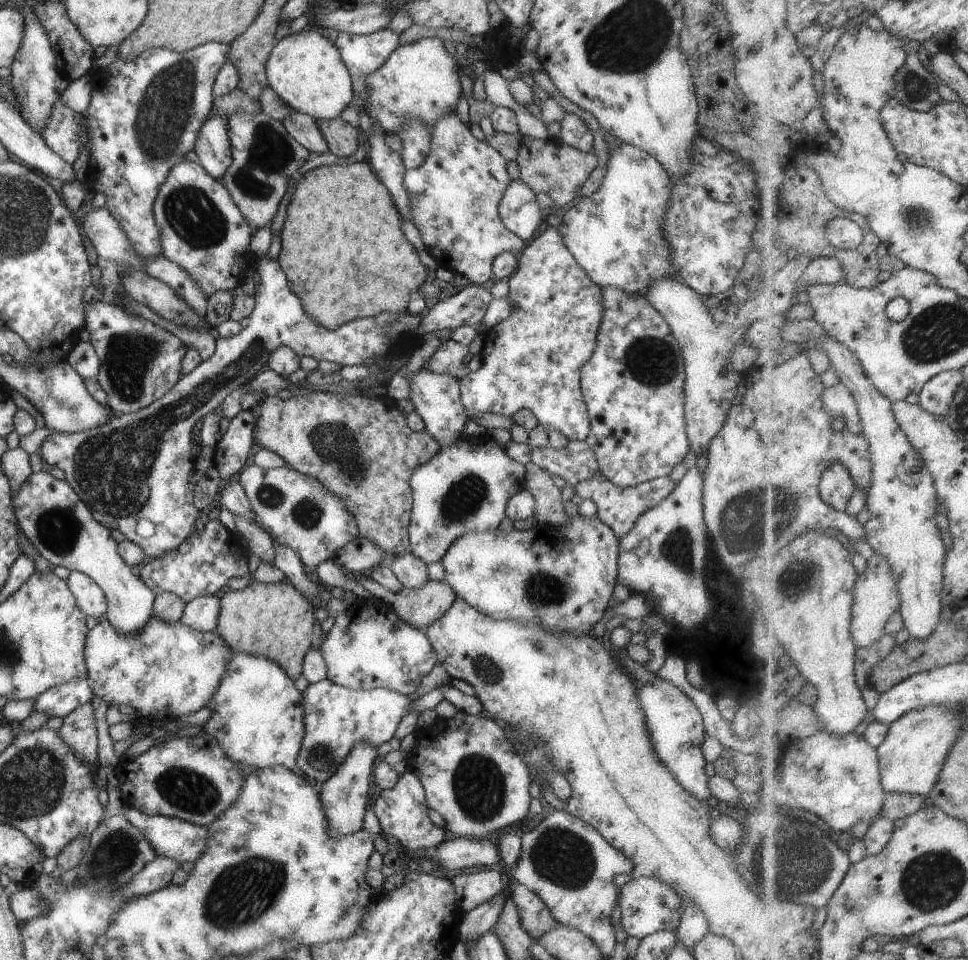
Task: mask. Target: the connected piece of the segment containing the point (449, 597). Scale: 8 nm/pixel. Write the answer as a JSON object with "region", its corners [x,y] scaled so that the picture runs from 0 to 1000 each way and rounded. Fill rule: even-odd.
{"region":[[[378,600],[371,601],[370,607],[375,617],[400,627],[414,647],[433,656],[439,656],[442,650],[458,642],[471,622],[468,614],[458,604],[443,603],[435,613],[415,611],[409,618],[392,610]]]}

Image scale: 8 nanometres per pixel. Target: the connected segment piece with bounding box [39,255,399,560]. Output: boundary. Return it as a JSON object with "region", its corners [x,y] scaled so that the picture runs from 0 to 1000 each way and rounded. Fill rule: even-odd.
{"region":[[[274,266],[261,270],[262,280],[265,282],[264,305],[262,320],[256,329],[257,338],[240,351],[223,354],[223,364],[214,375],[208,376],[193,390],[187,391],[181,402],[168,410],[166,415],[156,421],[129,431],[114,431],[112,439],[104,444],[90,447],[81,451],[62,451],[55,449],[43,458],[41,475],[51,485],[64,490],[67,501],[80,515],[82,521],[88,525],[94,538],[108,550],[123,552],[129,561],[143,567],[149,579],[160,581],[168,576],[175,576],[196,556],[199,556],[199,545],[204,538],[204,530],[198,524],[197,505],[193,504],[195,490],[200,482],[195,475],[197,471],[197,445],[225,423],[230,416],[245,403],[253,400],[257,395],[274,383],[280,366],[287,360],[298,360],[309,373],[321,371],[330,376],[342,376],[353,382],[354,380],[380,380],[388,374],[400,372],[400,365],[404,356],[408,359],[411,352],[403,354],[398,349],[398,342],[406,335],[412,327],[394,325],[387,331],[369,331],[355,335],[344,344],[335,343],[322,329],[311,321],[309,310],[299,302],[295,288],[292,285],[286,271],[278,271]],[[144,542],[154,542],[158,546],[156,558],[145,558],[142,552]]]}

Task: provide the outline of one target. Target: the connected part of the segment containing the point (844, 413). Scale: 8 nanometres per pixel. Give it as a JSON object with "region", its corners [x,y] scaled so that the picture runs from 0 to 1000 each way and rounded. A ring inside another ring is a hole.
{"region":[[[871,398],[853,403],[849,413],[853,426],[862,433],[873,439],[873,447],[881,452],[892,451],[890,438],[886,428],[886,419],[879,405]]]}

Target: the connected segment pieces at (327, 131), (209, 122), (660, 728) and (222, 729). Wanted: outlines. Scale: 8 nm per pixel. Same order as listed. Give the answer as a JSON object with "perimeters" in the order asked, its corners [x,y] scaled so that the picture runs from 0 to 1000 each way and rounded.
{"perimeters":[[[[352,122],[325,125],[331,139],[339,152],[339,157],[346,163],[358,165],[369,155],[369,135],[354,127]]],[[[216,120],[201,140],[198,156],[208,175],[226,190],[230,178],[239,171],[238,148],[235,142],[235,120]]],[[[678,706],[673,711],[658,713],[656,710],[656,715],[660,717],[660,721],[657,721],[658,727],[662,731],[662,740],[664,740],[667,759],[669,760],[669,766],[674,773],[674,780],[679,786],[679,790],[689,799],[689,802],[693,803],[697,813],[712,827],[715,827],[715,829],[718,829],[723,834],[730,834],[735,827],[730,821],[731,808],[728,807],[728,802],[726,801],[729,793],[725,786],[725,773],[728,771],[729,765],[722,739],[708,720],[701,719],[691,709]]],[[[239,679],[233,700],[213,733],[220,744],[207,760],[221,769],[245,798],[293,798],[301,802],[314,766],[312,723],[285,690]]]]}

